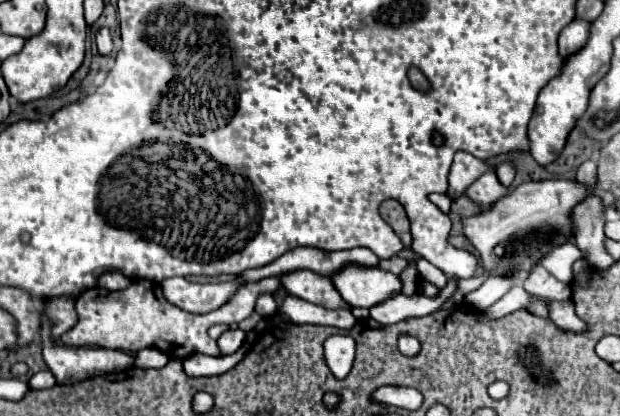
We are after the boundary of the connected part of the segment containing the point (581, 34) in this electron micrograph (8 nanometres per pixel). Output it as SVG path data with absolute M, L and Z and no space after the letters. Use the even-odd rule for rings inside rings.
M575 19L569 23L569 27L565 27L559 35L559 53L563 59L575 55L589 39L589 29L591 23L585 19Z

